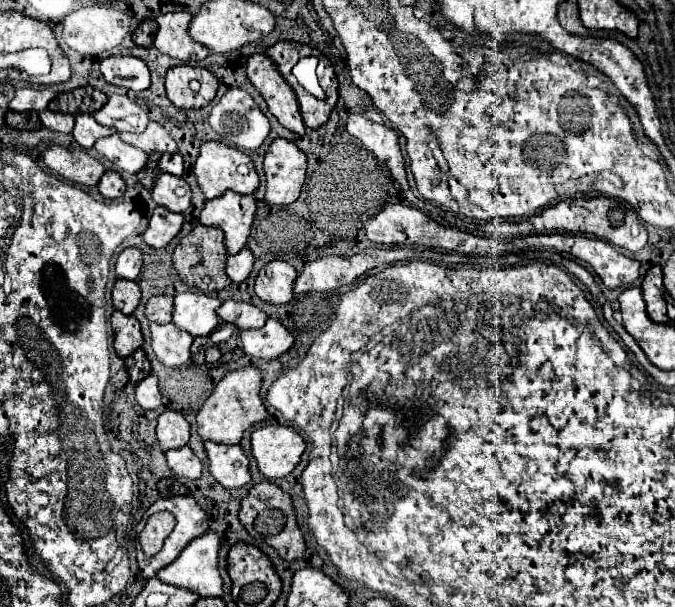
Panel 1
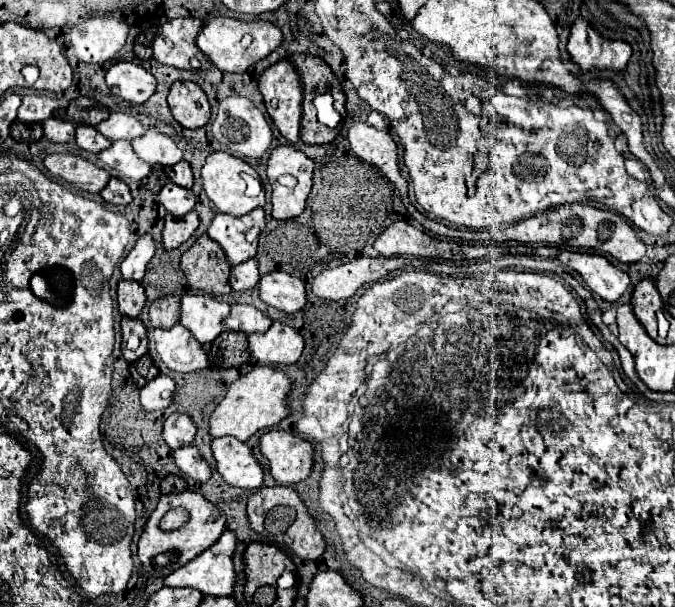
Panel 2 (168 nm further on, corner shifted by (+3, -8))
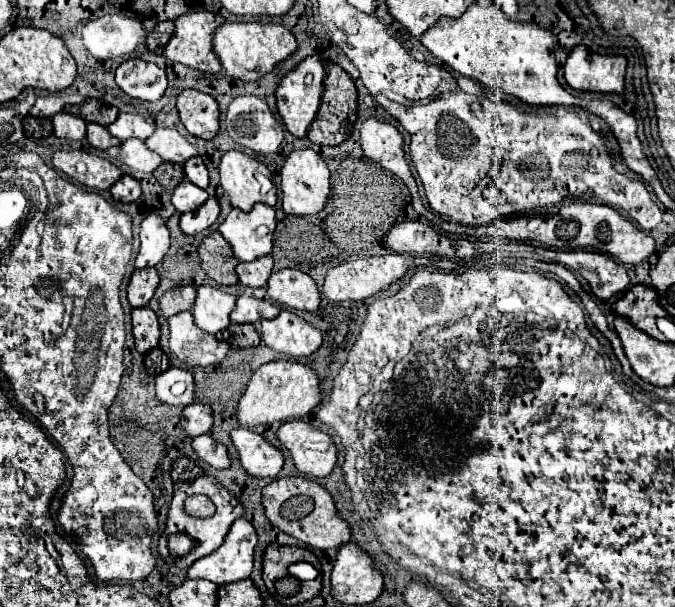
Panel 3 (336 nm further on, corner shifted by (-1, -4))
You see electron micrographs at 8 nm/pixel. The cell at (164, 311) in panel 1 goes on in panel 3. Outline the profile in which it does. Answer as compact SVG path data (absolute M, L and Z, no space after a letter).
M175 286L175 288L167 290L159 300L163 316L169 318L173 314L191 310L193 302L195 302L195 292L197 292L195 286Z

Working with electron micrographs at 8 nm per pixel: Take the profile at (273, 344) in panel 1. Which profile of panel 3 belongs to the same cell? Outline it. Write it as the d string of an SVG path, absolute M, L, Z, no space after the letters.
M281 310L273 320L261 320L259 336L271 350L293 358L309 356L321 346L321 332L289 310Z

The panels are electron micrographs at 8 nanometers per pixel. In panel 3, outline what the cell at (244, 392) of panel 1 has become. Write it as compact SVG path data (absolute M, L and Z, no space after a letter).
M277 360L263 364L253 372L243 396L237 402L235 418L239 426L255 430L257 426L301 418L307 412L311 412L319 402L321 402L321 390L313 370L295 360Z

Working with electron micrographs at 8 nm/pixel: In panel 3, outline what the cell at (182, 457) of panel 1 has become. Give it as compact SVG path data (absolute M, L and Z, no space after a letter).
M203 434L193 438L191 448L195 450L195 454L205 460L209 466L213 468L229 468L229 456L227 456L227 448L223 444L217 444L211 436Z

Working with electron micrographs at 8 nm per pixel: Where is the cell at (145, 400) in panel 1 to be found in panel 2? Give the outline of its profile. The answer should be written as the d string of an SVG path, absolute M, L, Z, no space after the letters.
M159 374L141 390L141 406L145 410L163 410L171 406L173 390L175 390L175 382L169 376Z

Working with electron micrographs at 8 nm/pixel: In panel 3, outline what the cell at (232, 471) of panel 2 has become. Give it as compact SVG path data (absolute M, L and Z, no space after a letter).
M247 428L231 430L241 468L255 478L275 478L283 466L283 454L265 442L265 438Z

